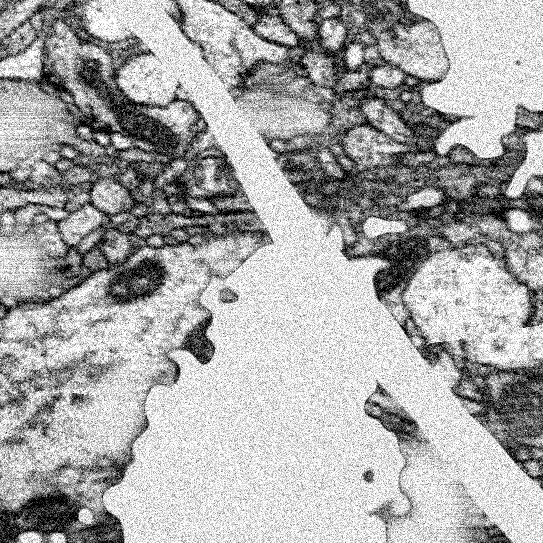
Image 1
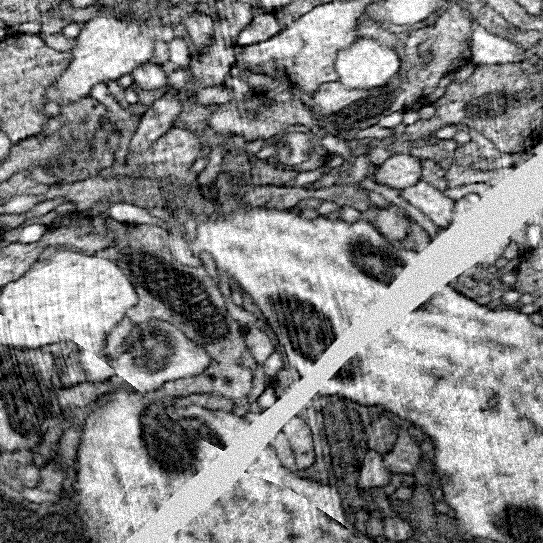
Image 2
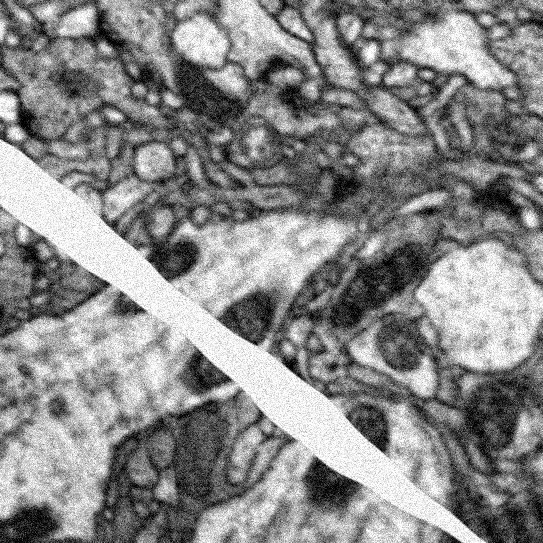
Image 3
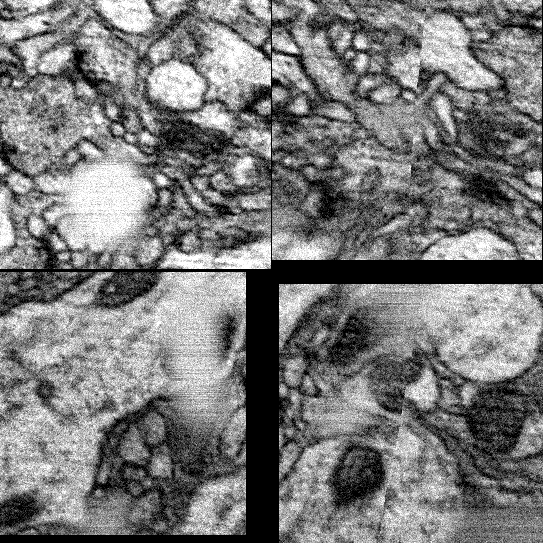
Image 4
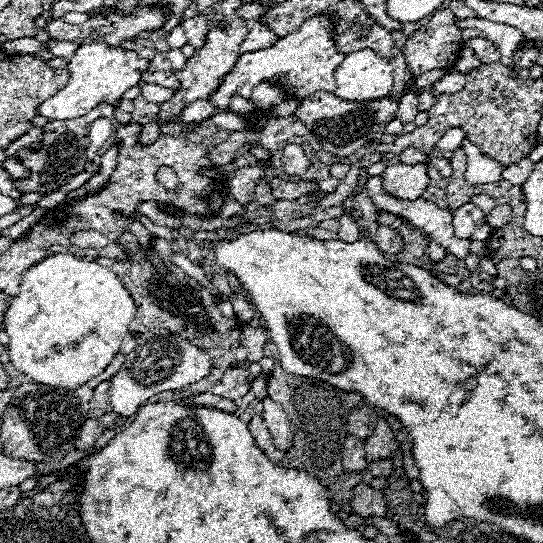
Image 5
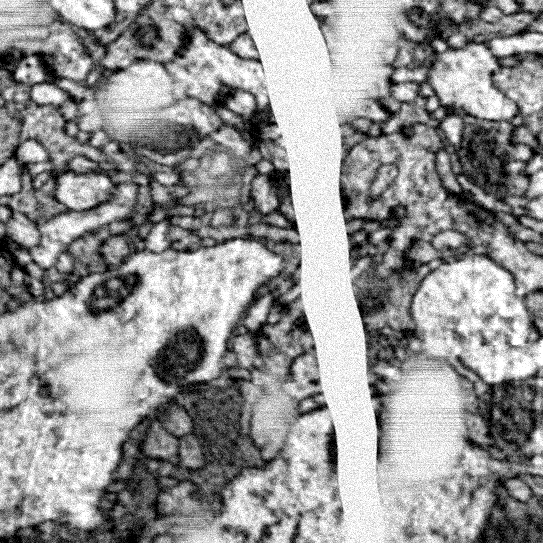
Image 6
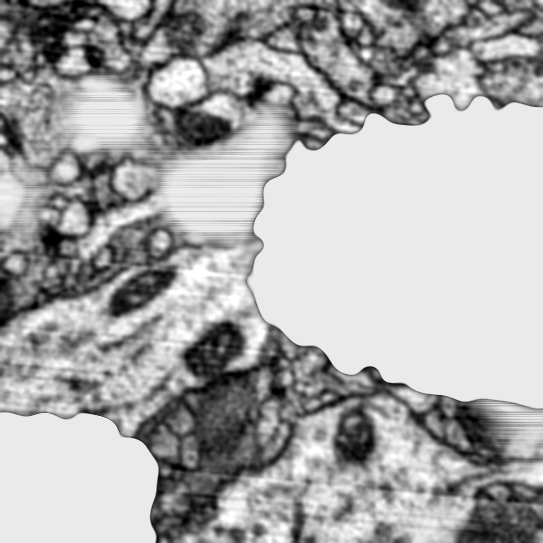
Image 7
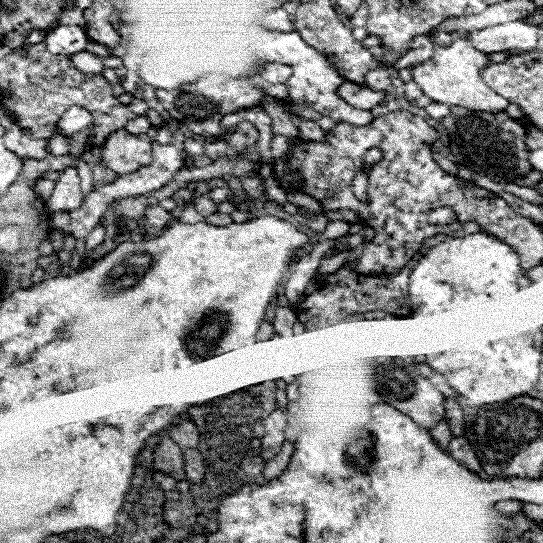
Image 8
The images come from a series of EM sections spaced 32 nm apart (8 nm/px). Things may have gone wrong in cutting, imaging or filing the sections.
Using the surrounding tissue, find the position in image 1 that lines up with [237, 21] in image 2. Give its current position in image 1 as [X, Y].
[297, 22]

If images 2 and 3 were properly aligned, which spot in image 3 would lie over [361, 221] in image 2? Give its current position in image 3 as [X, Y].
[187, 221]

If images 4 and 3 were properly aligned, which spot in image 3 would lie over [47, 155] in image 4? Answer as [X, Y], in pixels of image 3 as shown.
[66, 120]

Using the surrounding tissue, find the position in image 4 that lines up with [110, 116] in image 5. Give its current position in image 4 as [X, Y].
[432, 90]

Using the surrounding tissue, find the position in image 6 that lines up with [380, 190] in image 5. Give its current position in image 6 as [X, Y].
[115, 199]

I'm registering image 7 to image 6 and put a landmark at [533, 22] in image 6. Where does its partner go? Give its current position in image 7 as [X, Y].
[513, 25]

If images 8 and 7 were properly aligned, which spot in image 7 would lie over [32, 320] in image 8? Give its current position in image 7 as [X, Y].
[37, 337]

